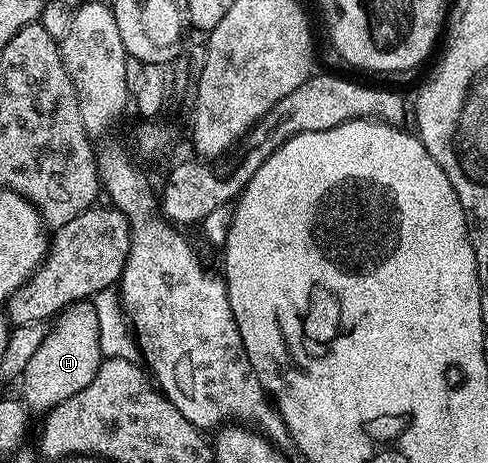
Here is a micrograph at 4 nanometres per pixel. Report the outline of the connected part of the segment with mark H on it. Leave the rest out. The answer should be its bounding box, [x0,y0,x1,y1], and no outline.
[21,307,103,413]

